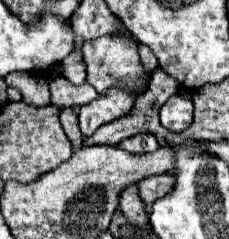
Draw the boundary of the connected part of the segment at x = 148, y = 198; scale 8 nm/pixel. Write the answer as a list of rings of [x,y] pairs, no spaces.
[[[163,174],[163,176],[149,176],[139,182],[139,194],[143,202],[155,202],[163,198],[171,188],[175,186],[175,176],[173,174]]]

